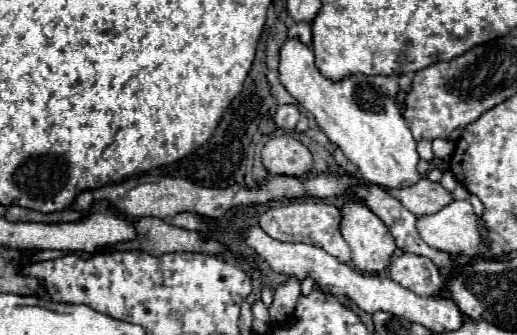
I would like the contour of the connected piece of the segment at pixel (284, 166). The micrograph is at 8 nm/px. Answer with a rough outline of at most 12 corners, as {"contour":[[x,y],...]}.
{"contour":[[292,133],[266,141],[274,175],[306,175],[312,155]]}

